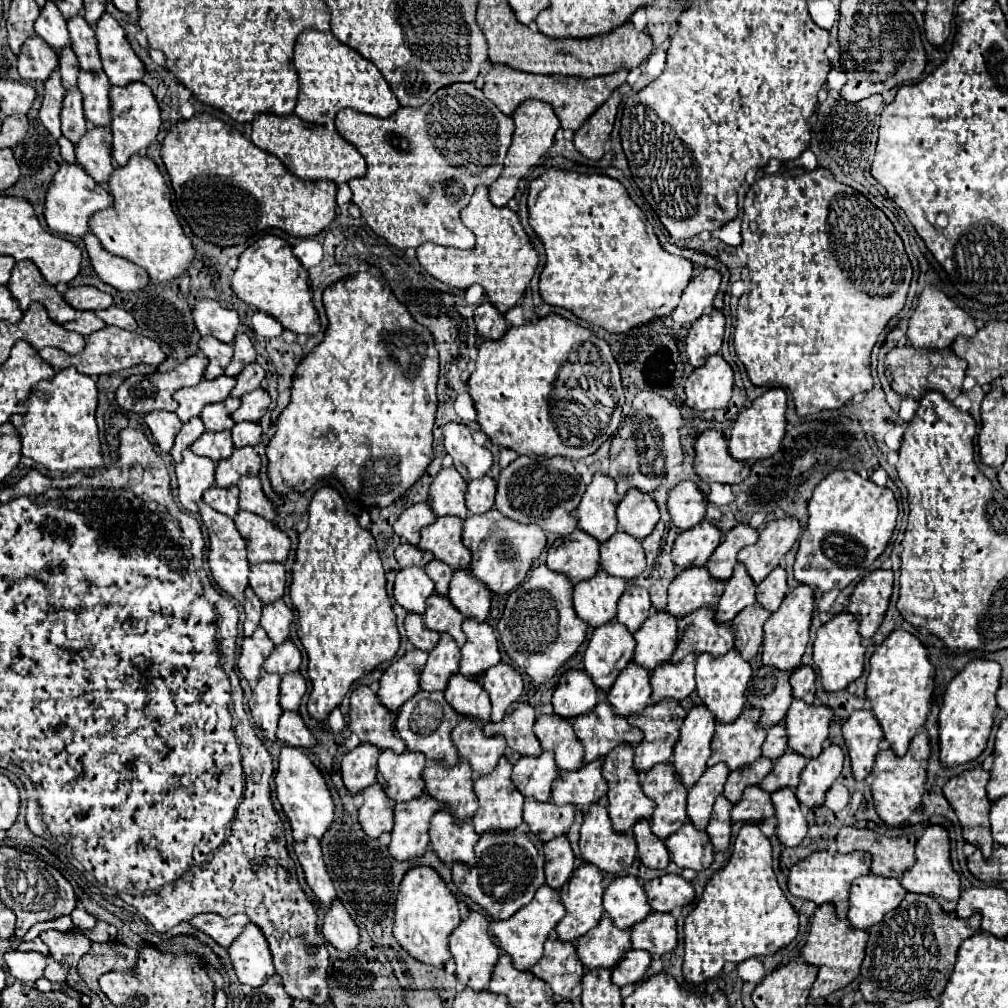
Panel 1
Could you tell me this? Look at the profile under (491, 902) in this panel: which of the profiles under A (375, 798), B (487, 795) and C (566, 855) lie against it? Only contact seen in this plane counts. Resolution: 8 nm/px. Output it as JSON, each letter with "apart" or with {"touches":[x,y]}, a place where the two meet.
{"A":"apart","B":{"touches":[496,829]},"C":{"touches":[544,872]}}

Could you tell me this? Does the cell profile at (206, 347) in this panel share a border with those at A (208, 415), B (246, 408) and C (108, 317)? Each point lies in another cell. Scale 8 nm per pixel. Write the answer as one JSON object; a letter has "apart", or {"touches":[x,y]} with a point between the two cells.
{"A":"apart","B":"apart","C":"apart"}

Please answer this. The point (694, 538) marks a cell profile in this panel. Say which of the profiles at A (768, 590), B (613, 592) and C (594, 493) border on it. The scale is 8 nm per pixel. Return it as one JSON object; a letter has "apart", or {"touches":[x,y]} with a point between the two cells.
{"A":"apart","B":"apart","C":"apart"}

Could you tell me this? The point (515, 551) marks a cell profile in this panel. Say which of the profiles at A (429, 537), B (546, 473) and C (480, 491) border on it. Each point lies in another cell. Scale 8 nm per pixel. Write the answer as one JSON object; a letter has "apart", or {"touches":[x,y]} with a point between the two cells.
{"A":{"touches":[466,544]},"B":{"touches":[518,520]},"C":{"touches":[482,513]}}

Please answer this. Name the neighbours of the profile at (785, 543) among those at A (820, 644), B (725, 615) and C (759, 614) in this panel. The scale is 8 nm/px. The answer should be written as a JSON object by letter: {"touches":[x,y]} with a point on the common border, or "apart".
{"A":"apart","B":{"touches":[747,571]},"C":"apart"}

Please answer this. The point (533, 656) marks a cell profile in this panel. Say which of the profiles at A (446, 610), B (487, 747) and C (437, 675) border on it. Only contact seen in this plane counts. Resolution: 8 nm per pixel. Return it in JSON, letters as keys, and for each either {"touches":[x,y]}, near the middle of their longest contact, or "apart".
{"A":"apart","B":"apart","C":"apart"}

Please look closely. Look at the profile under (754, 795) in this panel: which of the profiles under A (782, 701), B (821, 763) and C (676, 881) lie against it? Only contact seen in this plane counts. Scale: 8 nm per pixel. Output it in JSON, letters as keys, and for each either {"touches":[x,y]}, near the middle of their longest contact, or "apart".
{"A":"apart","B":"apart","C":"apart"}

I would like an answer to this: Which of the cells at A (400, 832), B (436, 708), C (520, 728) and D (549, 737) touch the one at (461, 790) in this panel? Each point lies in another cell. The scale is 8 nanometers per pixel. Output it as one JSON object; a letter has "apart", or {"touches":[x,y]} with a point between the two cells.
{"A":{"touches":[434,798]},"B":{"touches":[444,762]},"C":"apart","D":"apart"}

